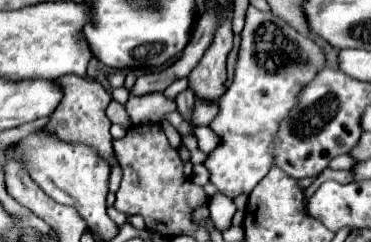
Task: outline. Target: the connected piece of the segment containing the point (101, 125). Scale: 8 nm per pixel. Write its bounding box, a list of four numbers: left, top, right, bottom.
[43,74,121,192]

